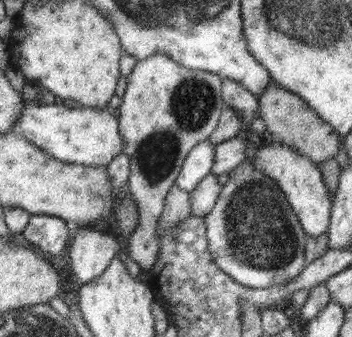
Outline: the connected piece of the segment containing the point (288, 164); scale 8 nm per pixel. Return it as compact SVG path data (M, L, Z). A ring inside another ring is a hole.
M274 140L270 144L260 144L253 159L253 161L249 161L254 165L254 169L258 169L278 183L280 190L290 203L291 209L296 213L304 233L314 236L314 238L328 234L333 199L326 188L319 166L314 165L302 153L280 144L278 140Z

